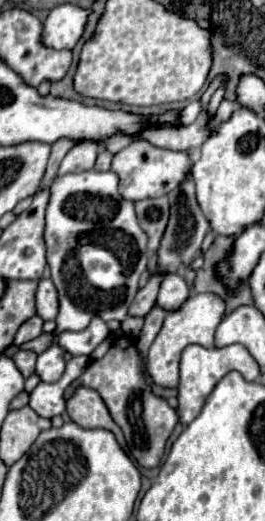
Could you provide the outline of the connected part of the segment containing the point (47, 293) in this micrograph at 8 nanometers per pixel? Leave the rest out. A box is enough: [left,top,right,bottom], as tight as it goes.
[36,279,58,321]

